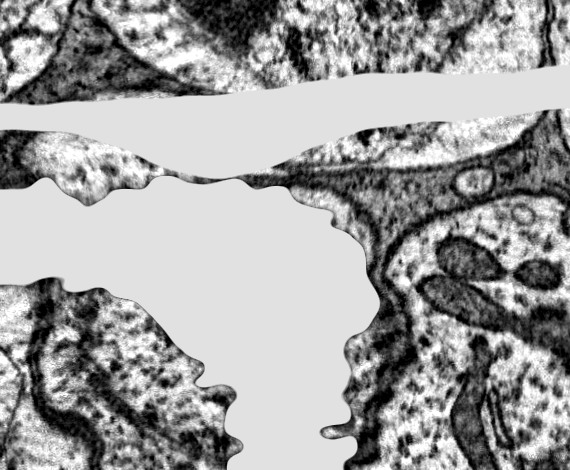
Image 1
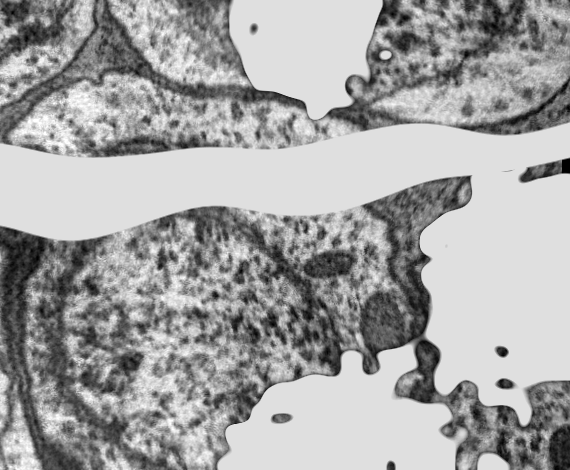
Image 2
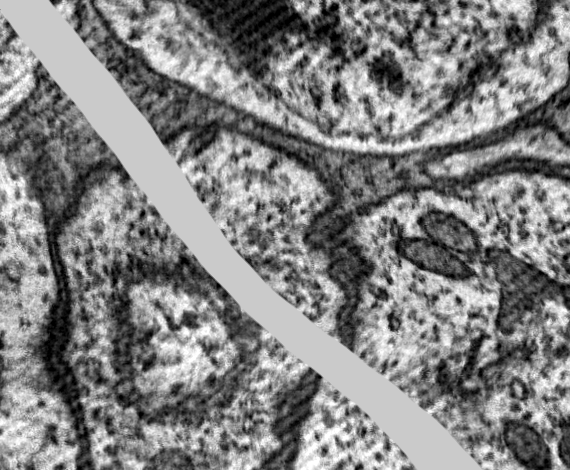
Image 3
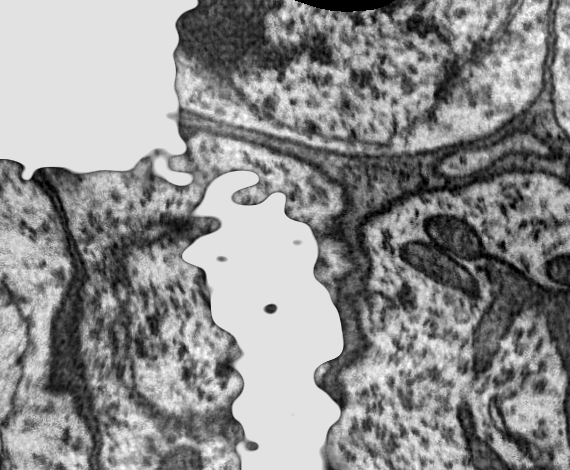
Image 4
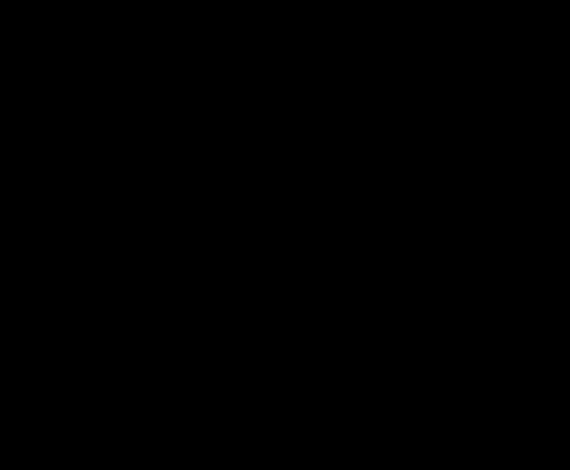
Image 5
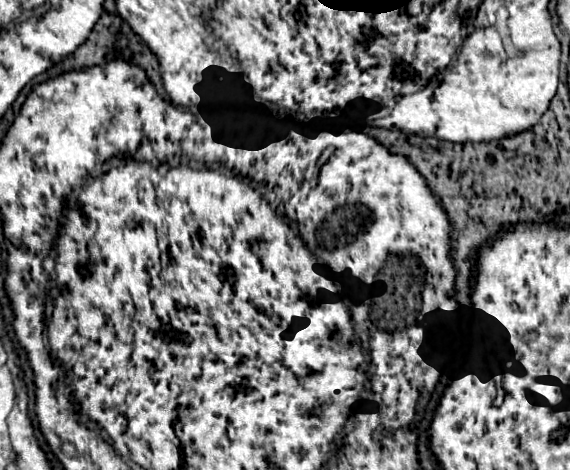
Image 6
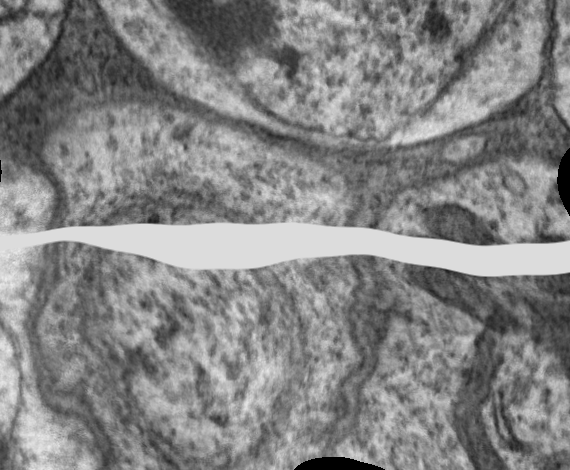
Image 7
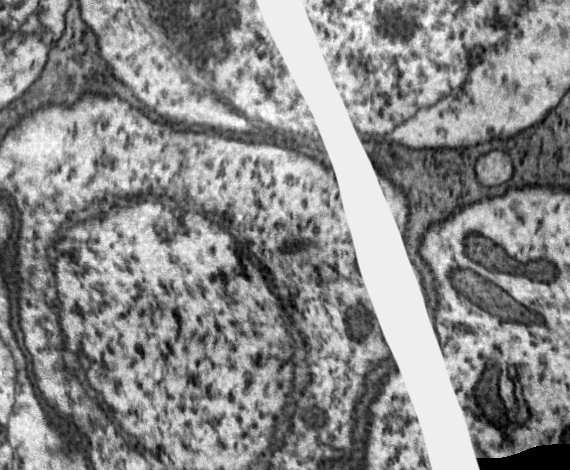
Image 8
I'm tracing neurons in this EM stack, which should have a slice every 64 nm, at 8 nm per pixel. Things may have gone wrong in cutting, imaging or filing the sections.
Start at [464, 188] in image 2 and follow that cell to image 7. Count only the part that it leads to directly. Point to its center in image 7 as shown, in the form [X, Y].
[463, 150]

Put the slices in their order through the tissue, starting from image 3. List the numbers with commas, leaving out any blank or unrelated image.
3, 4, 7, 1, 8, 2, 6

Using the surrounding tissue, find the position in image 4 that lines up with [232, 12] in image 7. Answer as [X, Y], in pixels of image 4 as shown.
[225, 27]

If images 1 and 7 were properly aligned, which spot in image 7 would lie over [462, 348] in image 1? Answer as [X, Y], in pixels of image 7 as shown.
[468, 343]

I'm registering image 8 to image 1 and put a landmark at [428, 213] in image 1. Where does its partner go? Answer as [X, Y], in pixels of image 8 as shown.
[444, 197]

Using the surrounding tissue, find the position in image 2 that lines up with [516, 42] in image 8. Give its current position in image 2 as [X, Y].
[514, 46]

